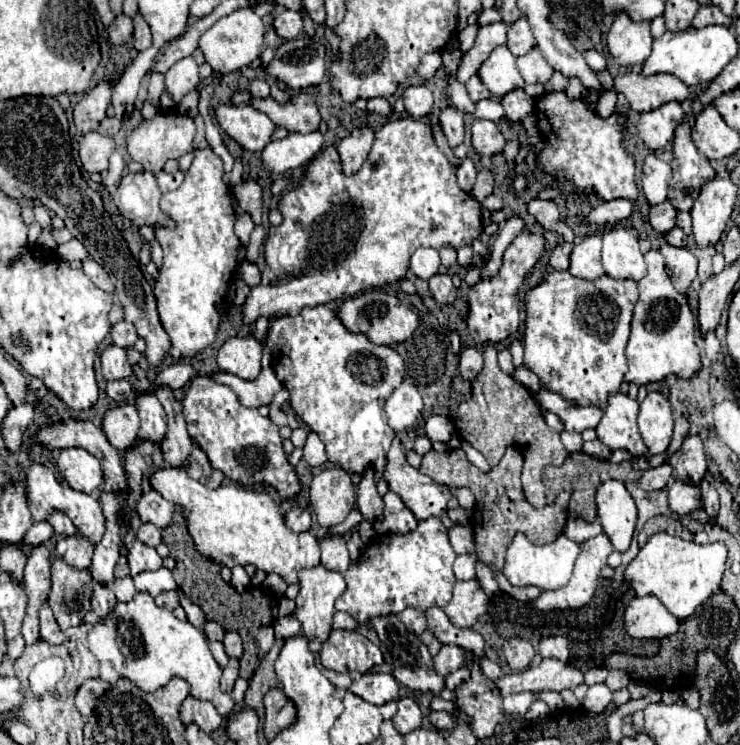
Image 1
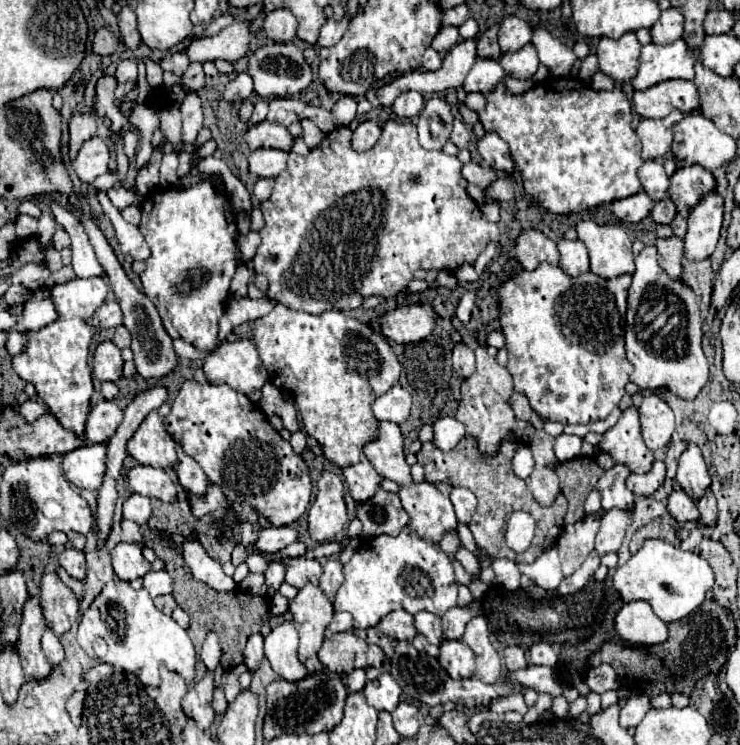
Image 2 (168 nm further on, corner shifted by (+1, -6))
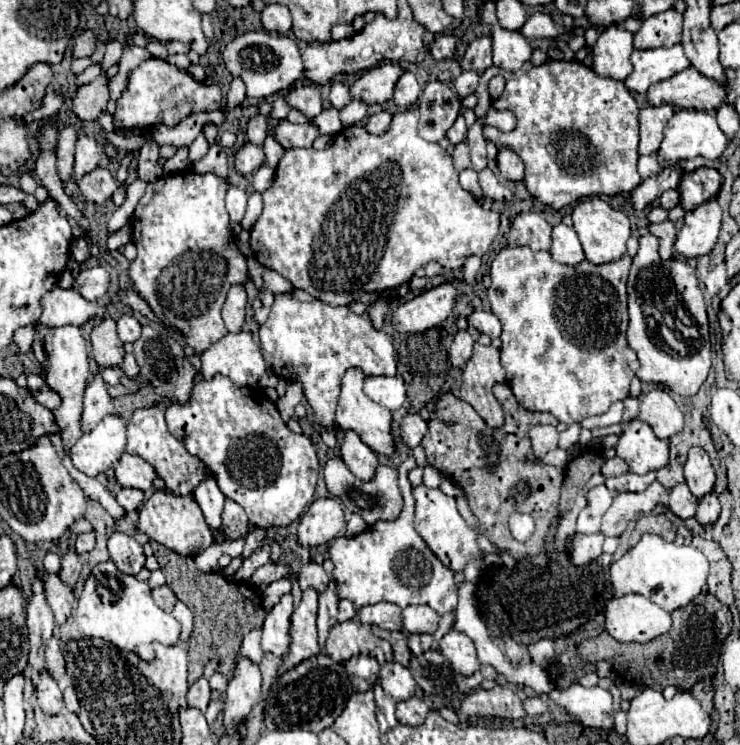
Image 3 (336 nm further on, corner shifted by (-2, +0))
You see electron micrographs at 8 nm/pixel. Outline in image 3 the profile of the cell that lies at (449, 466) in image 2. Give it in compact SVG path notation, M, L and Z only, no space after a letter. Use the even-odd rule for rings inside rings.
M495 384L493 394L505 414L505 424L501 428L489 428L485 420L471 408L471 404L447 392L439 396L435 410L431 412L429 432L423 438L421 446L425 448L427 462L463 488L471 512L477 516L479 526L485 530L485 536L515 560L529 558L531 566L535 566L537 572L543 572L547 568L545 536L551 520L559 514L557 506L563 470L529 458L529 454L533 454L533 448L527 432L531 424L557 426L557 420L551 414L527 412L525 408L521 408L507 384ZM515 512L525 512L535 518L535 532L527 542L517 542L509 532L507 520Z

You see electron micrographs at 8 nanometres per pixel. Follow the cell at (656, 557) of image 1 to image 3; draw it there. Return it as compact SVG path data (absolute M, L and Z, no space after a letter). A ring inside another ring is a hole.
M645 534L623 558L611 564L611 584L615 596L641 594L663 610L673 612L677 608L685 608L703 590L707 572L707 558L697 548L677 546L672 540L665 542L657 534Z

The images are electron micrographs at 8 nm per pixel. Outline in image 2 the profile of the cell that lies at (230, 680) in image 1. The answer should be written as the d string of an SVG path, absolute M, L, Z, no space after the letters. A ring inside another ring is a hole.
M218 686L218 688L214 690L214 700L212 700L212 706L214 706L216 714L224 714L224 712L226 712L226 708L228 708L228 702L226 702L226 696L224 696L224 690L222 690L222 686Z

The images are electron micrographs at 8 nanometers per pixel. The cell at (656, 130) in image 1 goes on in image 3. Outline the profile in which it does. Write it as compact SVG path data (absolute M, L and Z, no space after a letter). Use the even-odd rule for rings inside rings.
M669 104L663 106L645 106L639 112L639 126L641 126L641 142L639 154L655 154L663 140L663 128L667 126L669 118L675 110Z

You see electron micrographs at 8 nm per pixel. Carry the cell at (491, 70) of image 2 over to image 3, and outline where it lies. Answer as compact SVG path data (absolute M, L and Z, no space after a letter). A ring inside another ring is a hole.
M461 72L455 80L455 90L457 90L459 98L465 98L465 96L473 94L475 88L477 88L477 80L479 80L477 72Z

